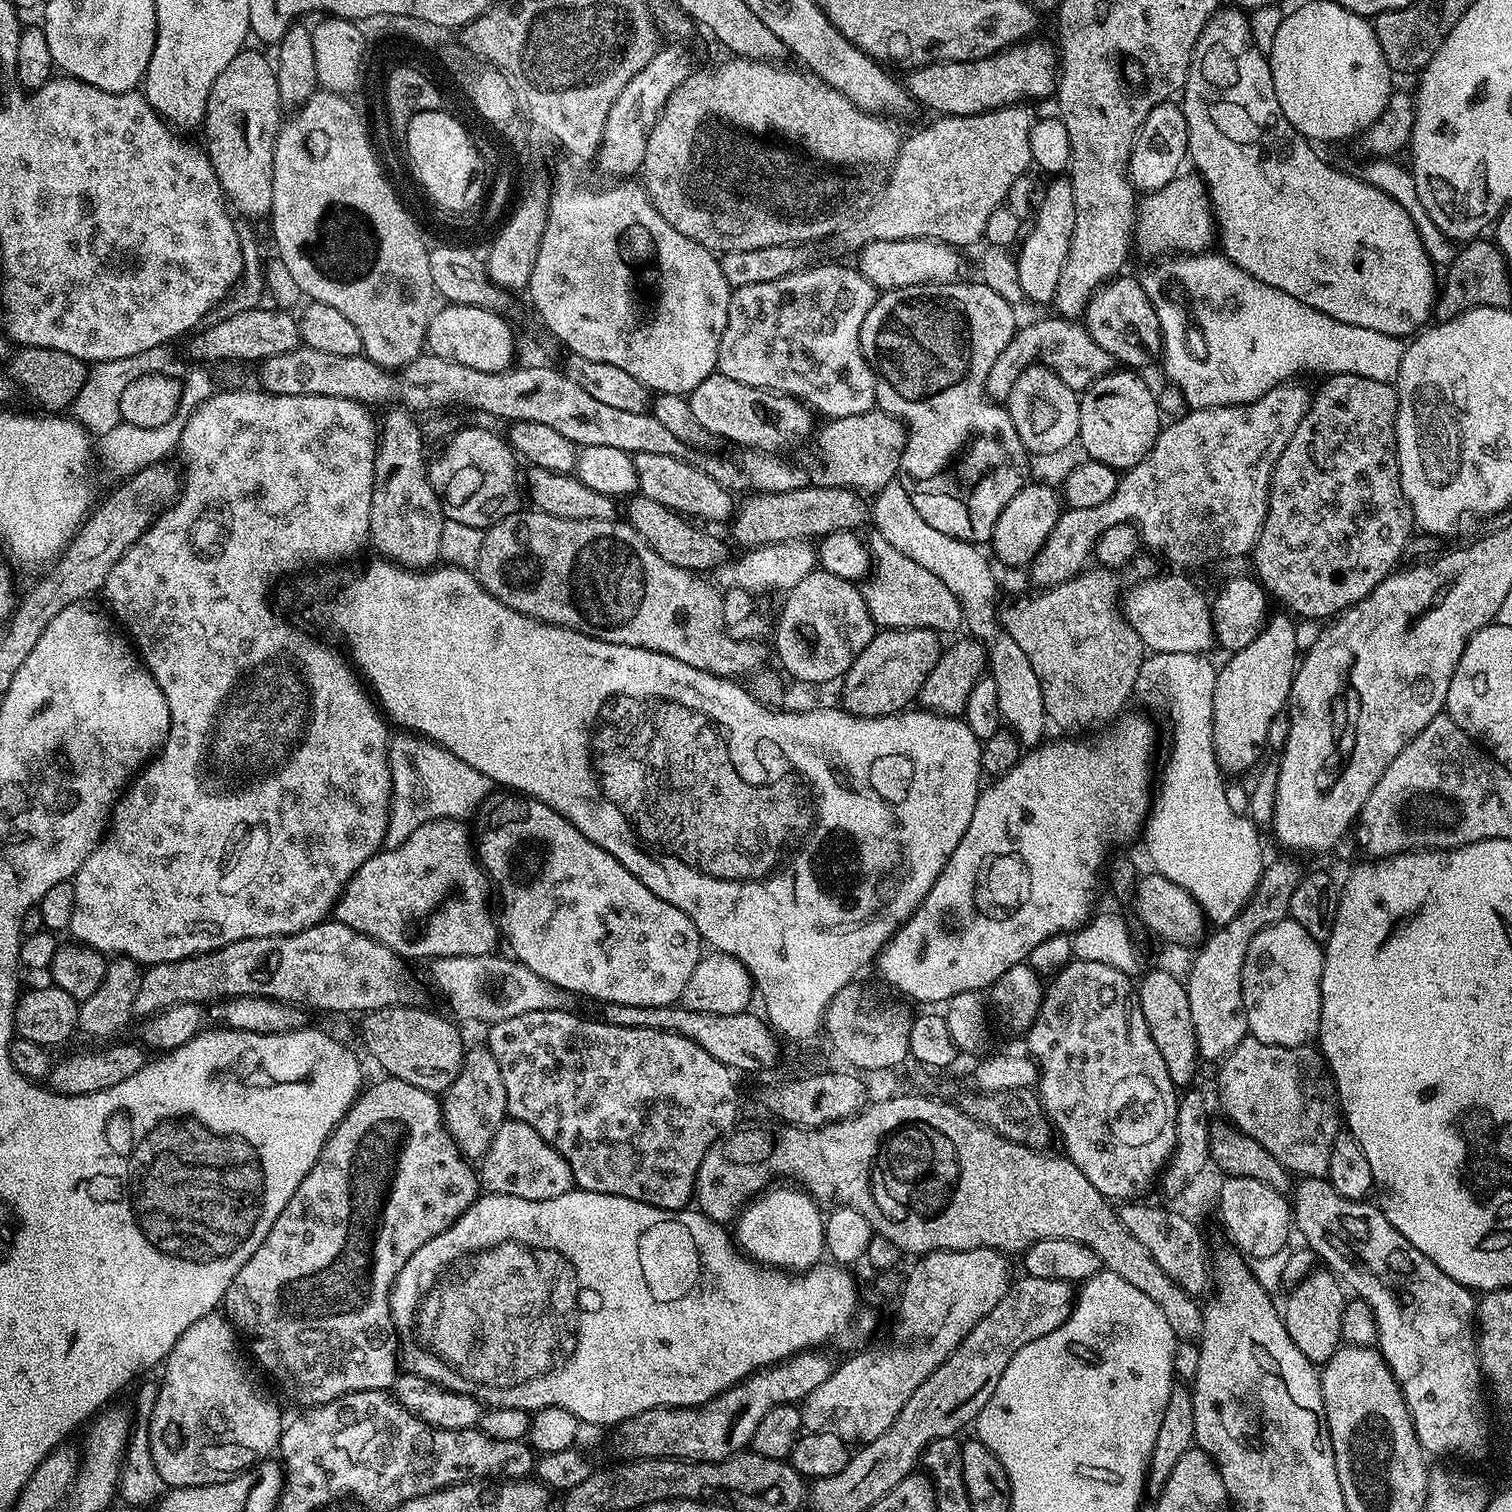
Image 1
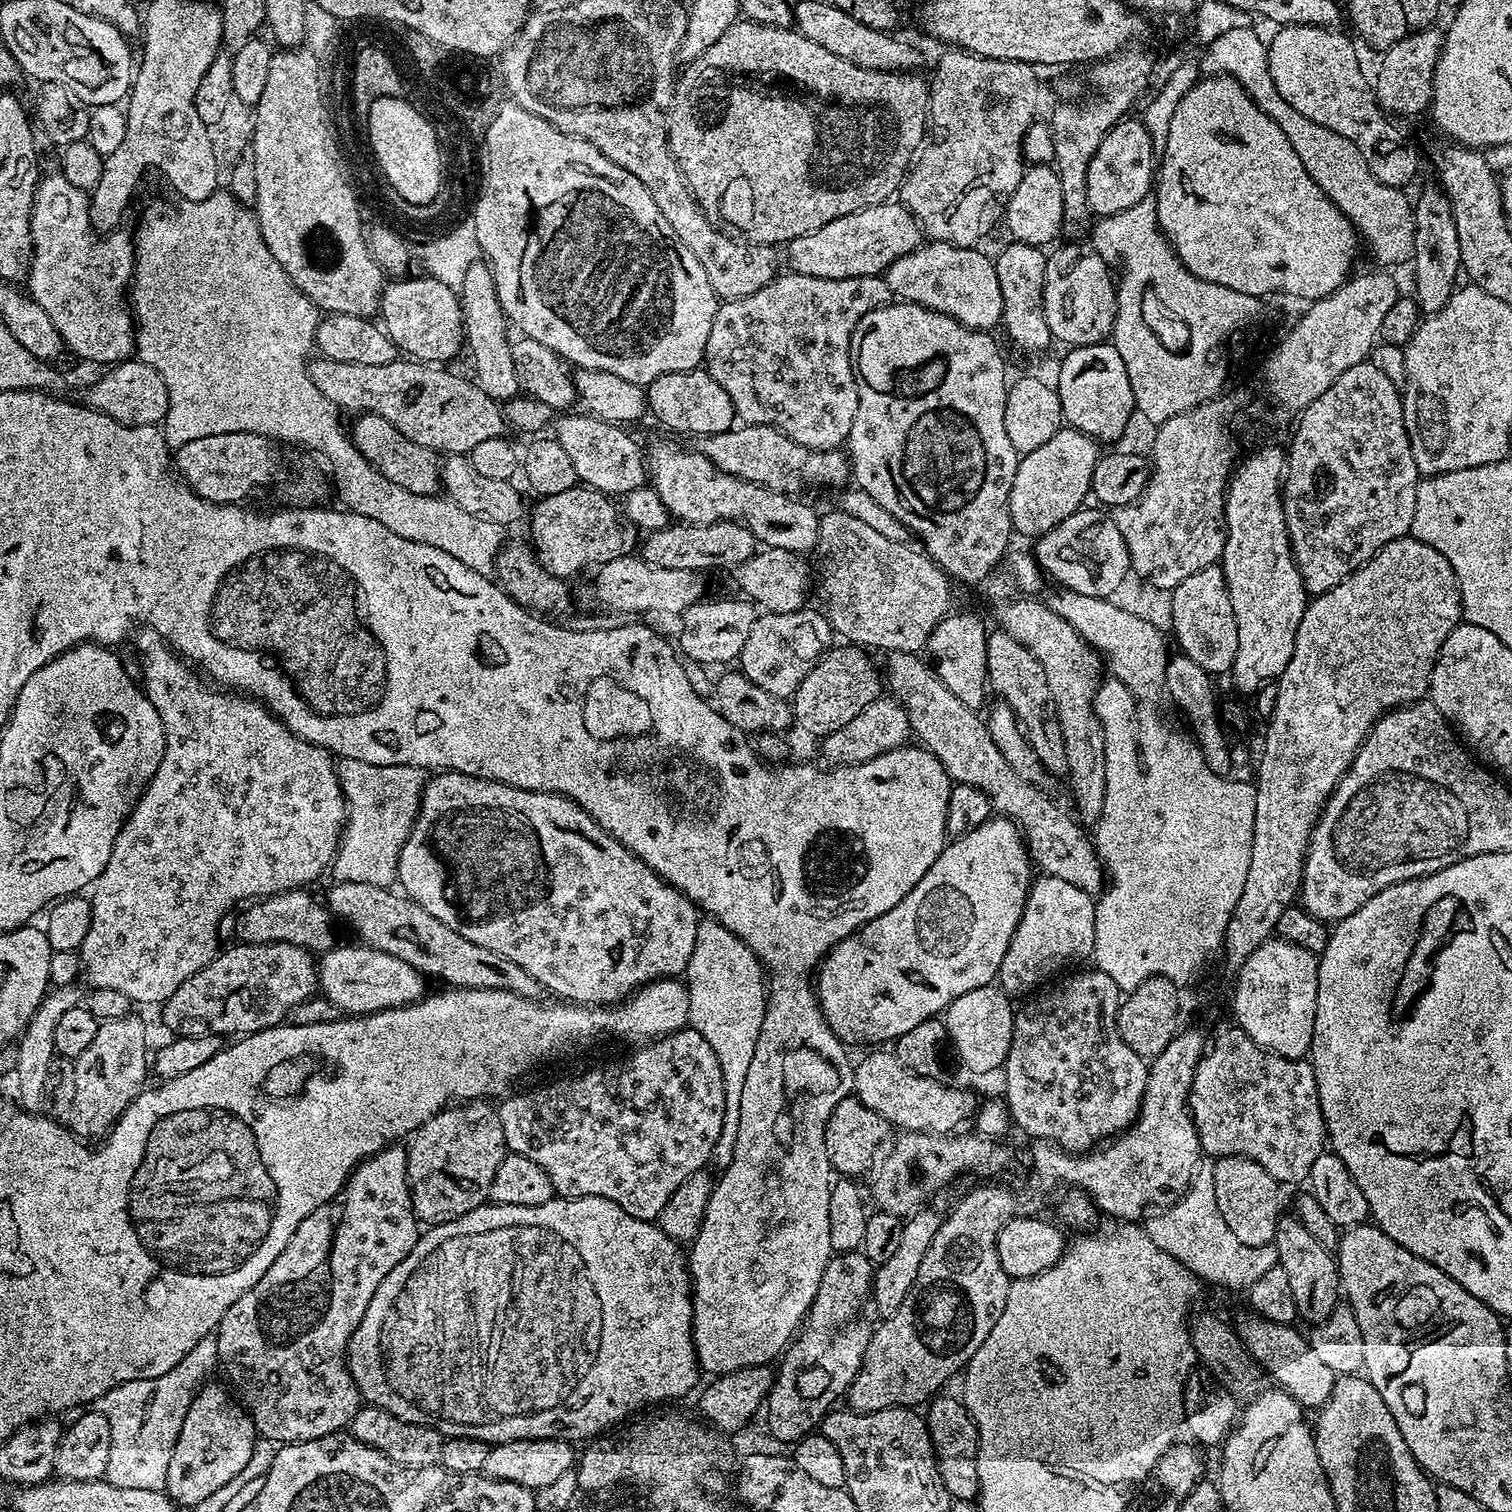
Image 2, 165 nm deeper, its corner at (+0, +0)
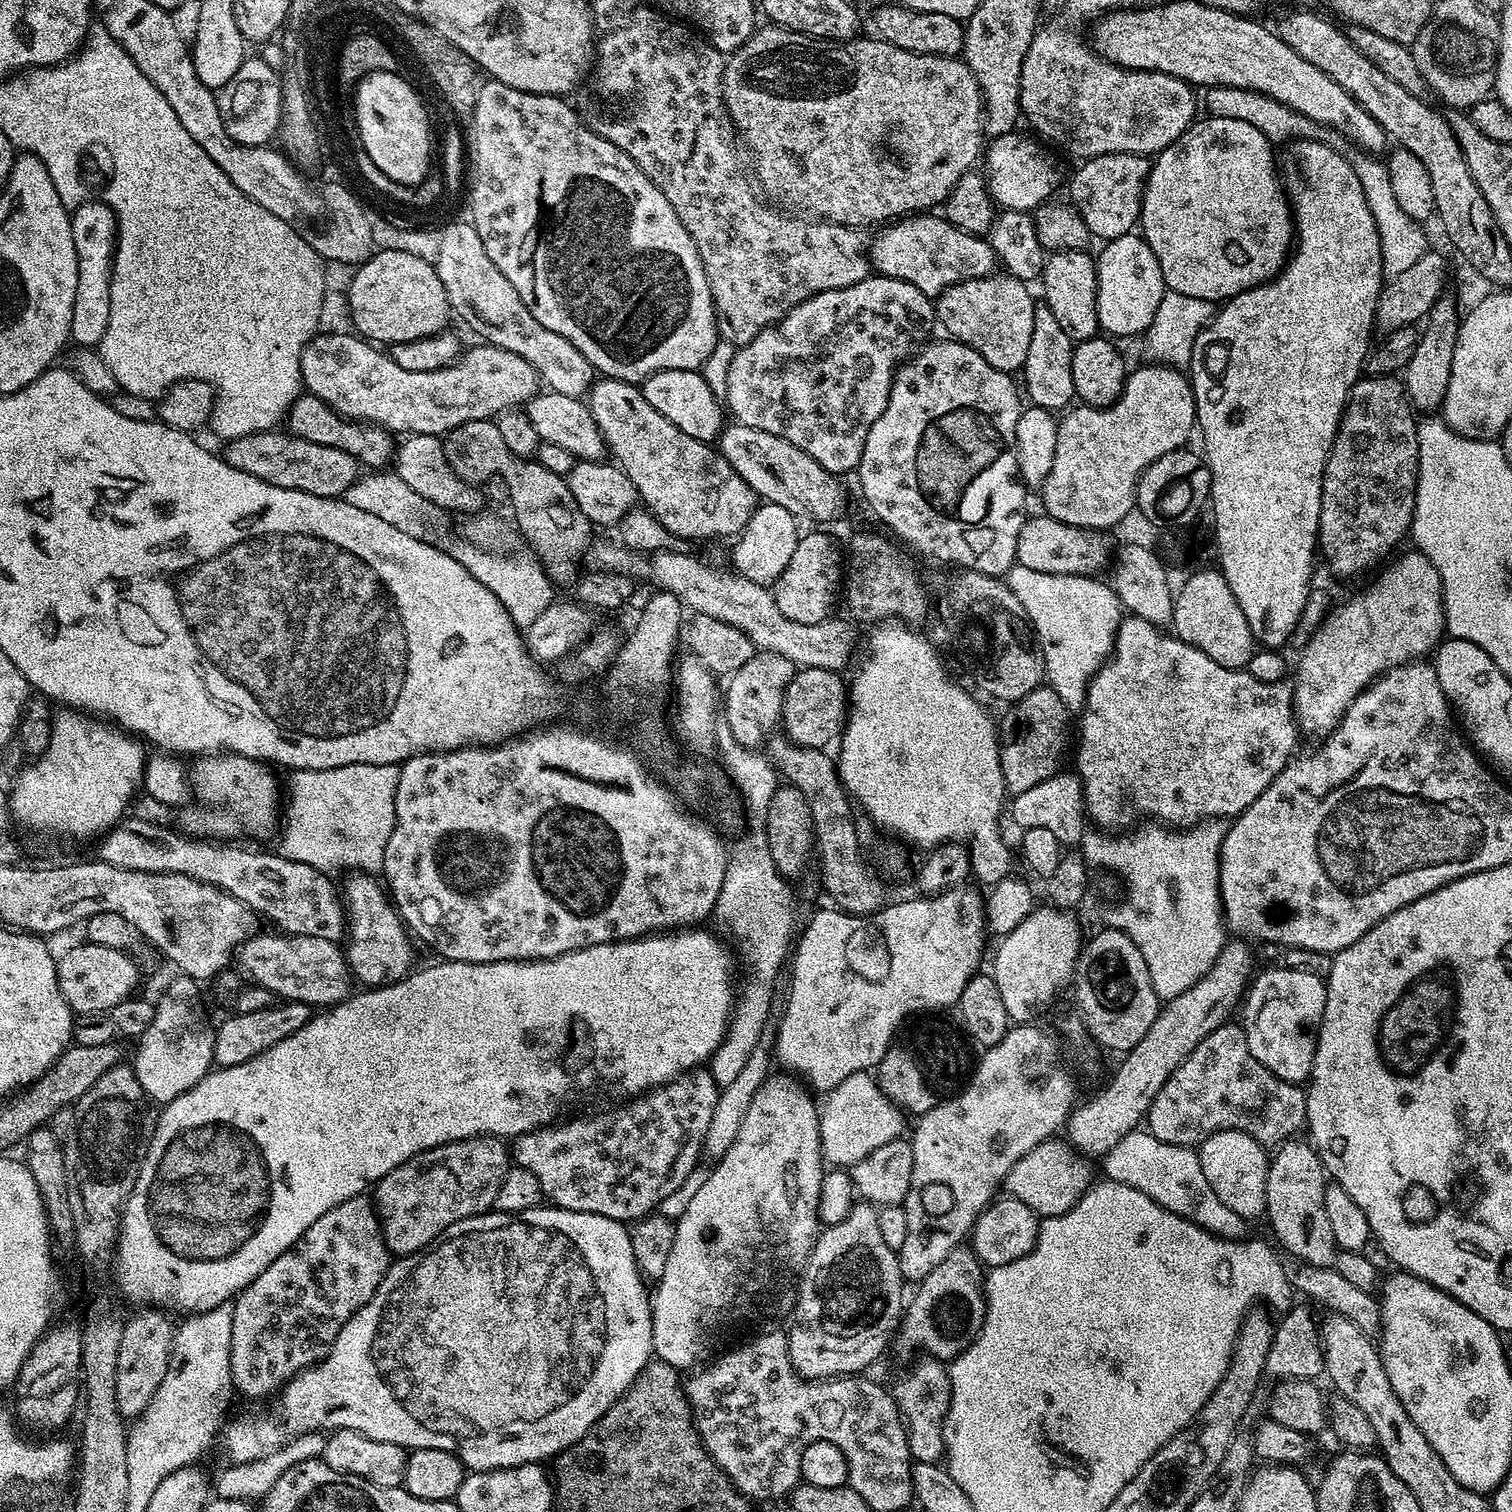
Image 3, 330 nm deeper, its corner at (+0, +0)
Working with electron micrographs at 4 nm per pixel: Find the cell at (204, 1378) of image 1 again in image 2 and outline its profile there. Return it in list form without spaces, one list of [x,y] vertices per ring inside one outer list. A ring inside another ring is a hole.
[[[205,1383],[190,1402],[190,1410],[186,1410],[174,1454],[166,1470],[166,1491],[180,1506],[211,1501],[219,1488],[226,1487],[251,1462],[252,1451],[258,1441],[252,1417],[237,1403],[233,1393],[223,1383],[211,1383]]]

